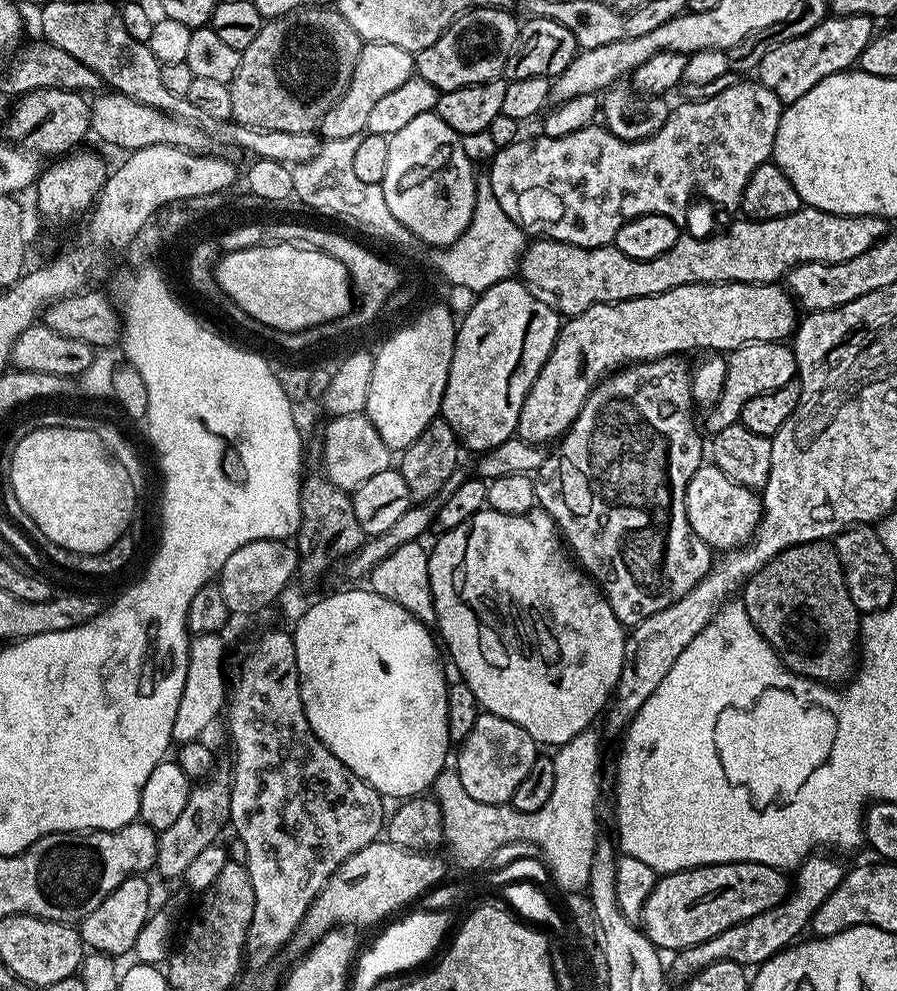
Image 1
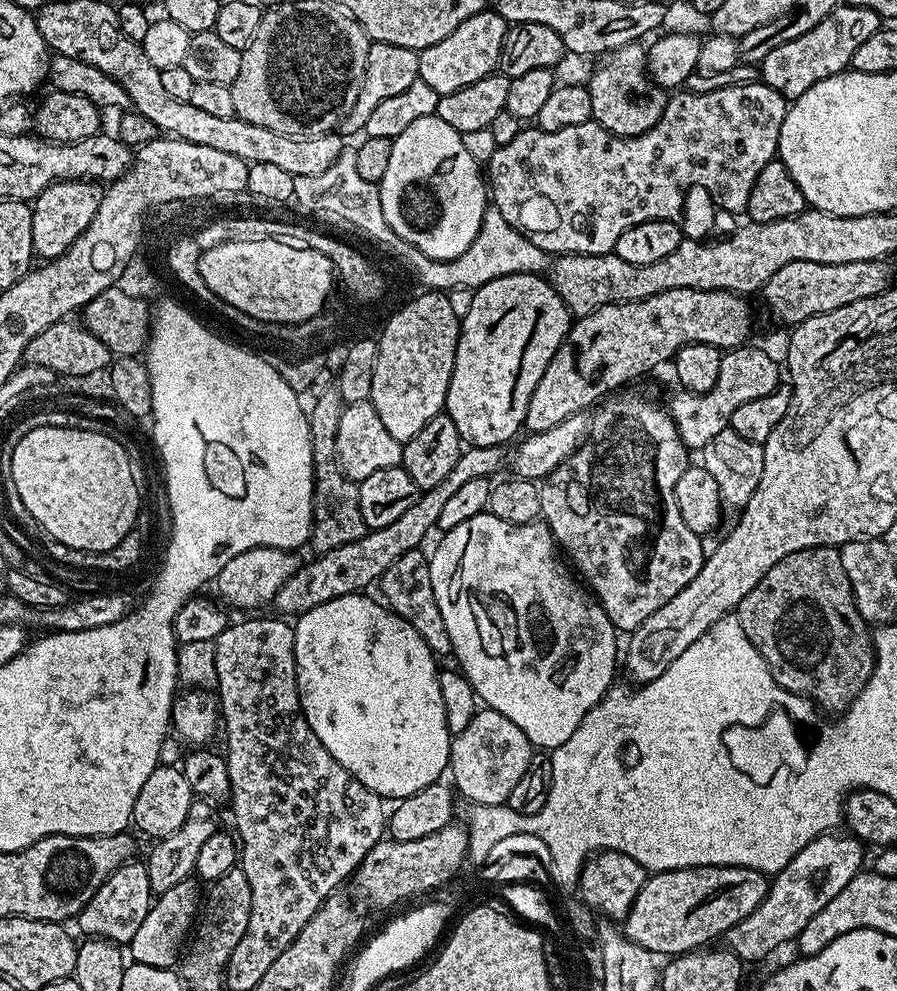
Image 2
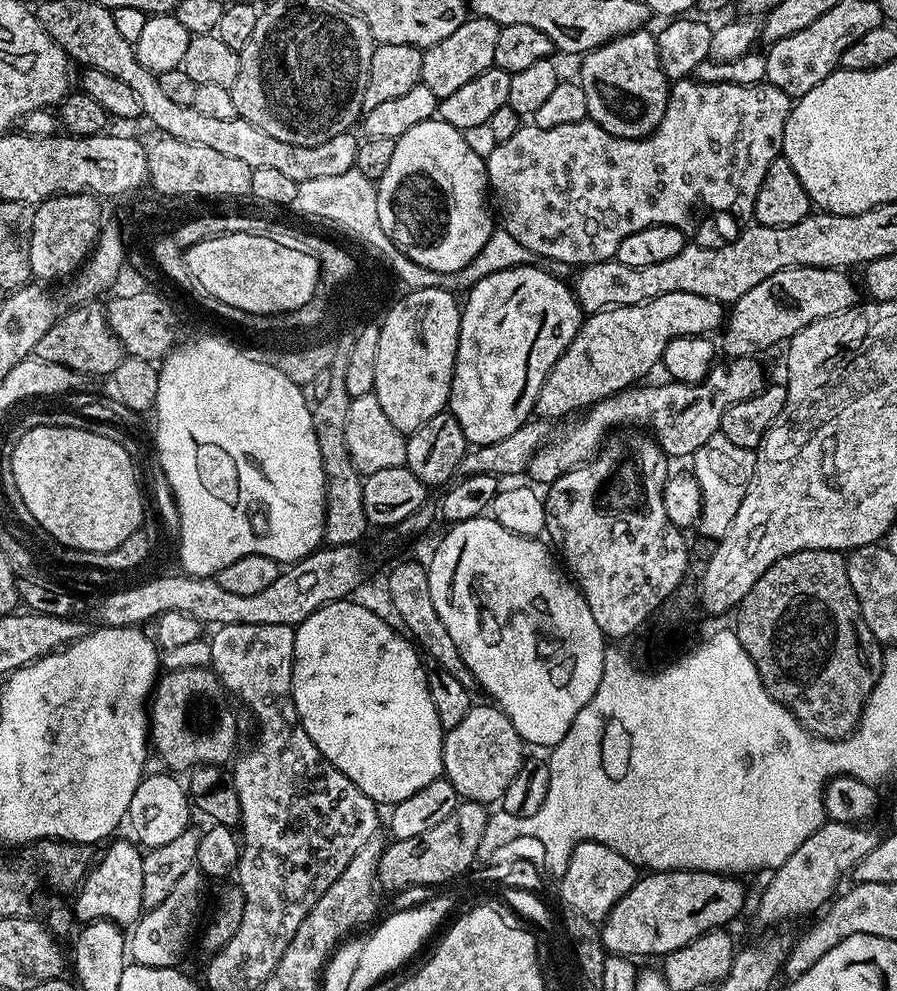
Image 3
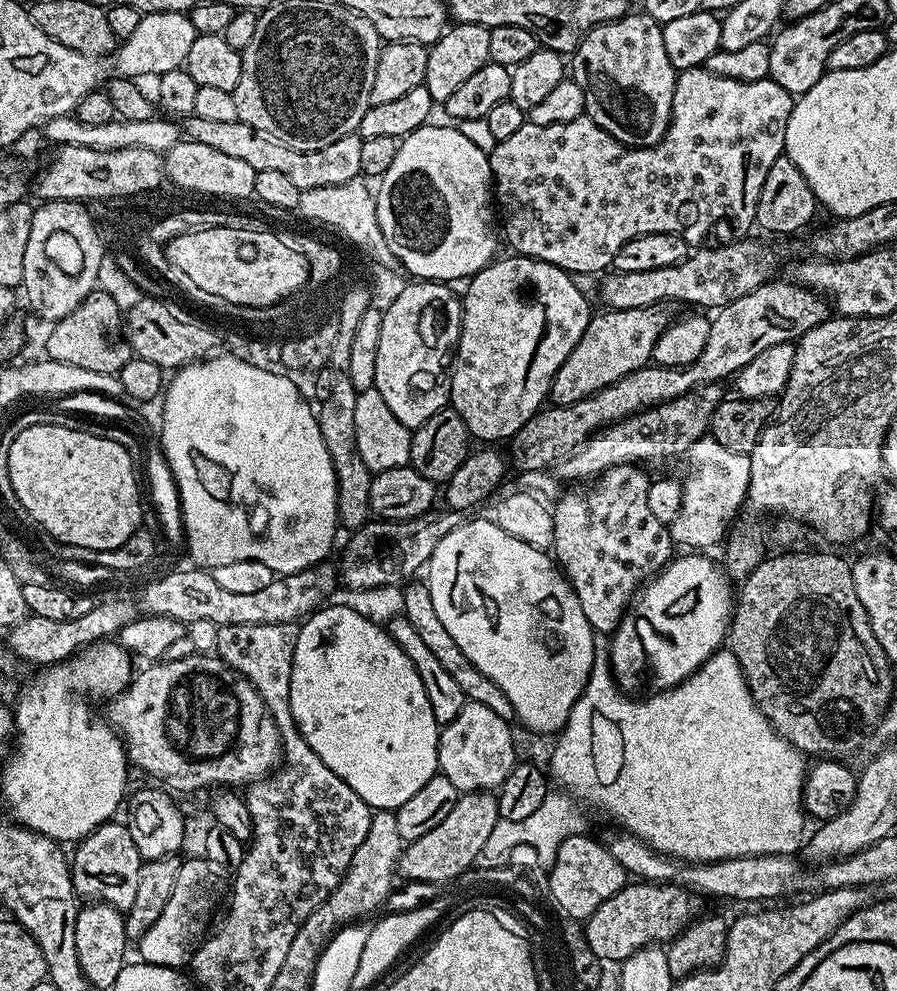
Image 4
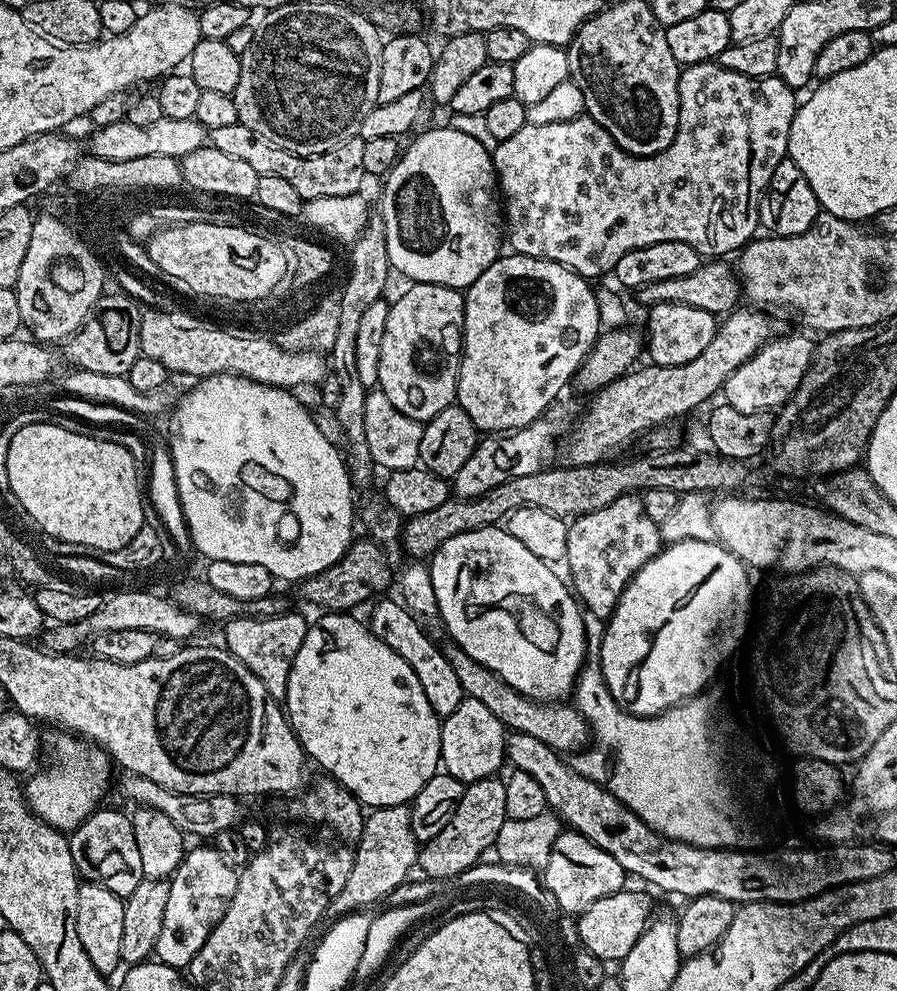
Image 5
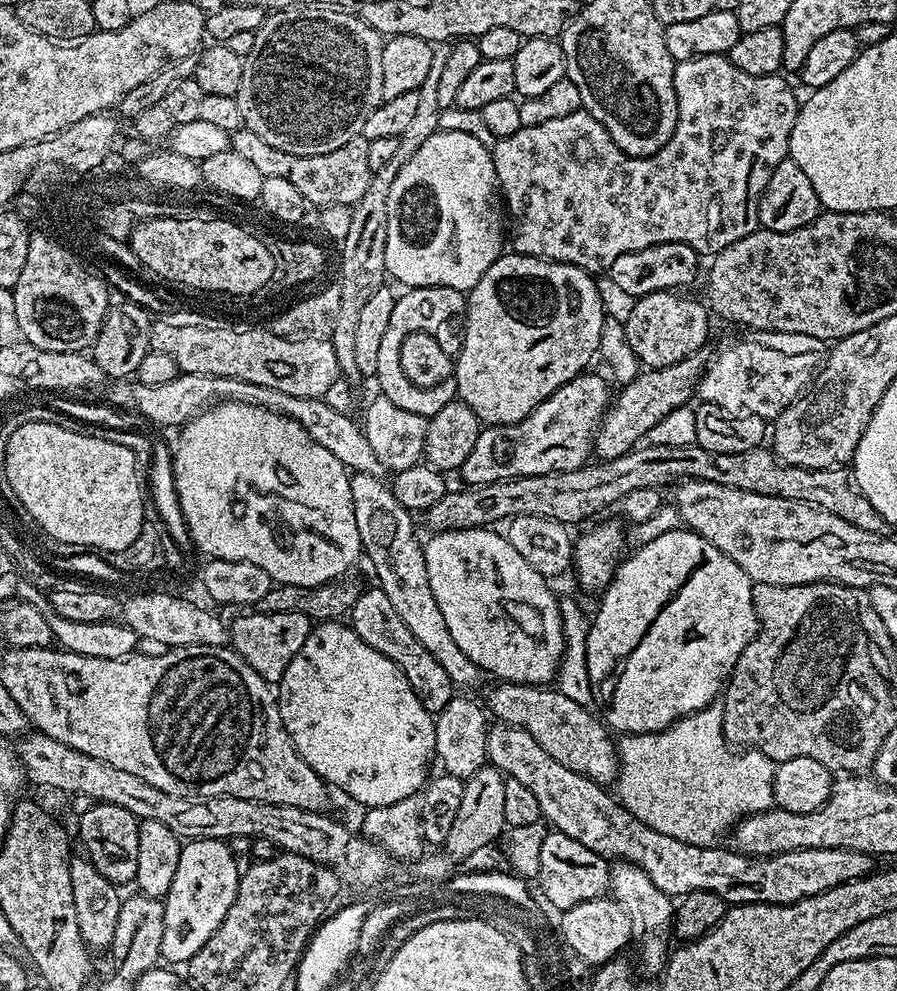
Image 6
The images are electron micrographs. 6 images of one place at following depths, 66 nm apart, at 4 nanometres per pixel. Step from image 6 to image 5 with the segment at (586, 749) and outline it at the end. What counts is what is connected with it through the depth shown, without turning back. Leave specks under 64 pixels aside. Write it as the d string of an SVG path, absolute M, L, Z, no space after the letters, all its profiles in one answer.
M448 642L443 645L443 649L450 666L454 666L454 674L458 674L458 682L462 682L464 695L478 698L478 702L488 707L490 714L494 714L494 718L498 718L498 722L502 722L505 729L530 734L530 738L538 738L538 742L550 746L557 754L575 753L589 743L590 733L584 715L571 703L532 700L514 690L486 666L474 662L474 658L470 658L470 654L466 654L458 645Z

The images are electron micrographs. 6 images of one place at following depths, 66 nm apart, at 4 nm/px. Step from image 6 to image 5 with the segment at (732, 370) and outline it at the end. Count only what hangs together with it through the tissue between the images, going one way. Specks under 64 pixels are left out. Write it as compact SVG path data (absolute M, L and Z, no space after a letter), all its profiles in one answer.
M781 334L761 345L748 360L742 362L731 372L722 385L723 399L734 410L743 412L767 412L783 408L785 402L791 398L809 365L812 364L814 355L813 341L808 341L804 336L788 336Z

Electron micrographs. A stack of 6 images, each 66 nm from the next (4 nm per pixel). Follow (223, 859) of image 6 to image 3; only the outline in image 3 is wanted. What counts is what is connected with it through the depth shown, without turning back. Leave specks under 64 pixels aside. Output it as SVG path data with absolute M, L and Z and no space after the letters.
M193 866L178 878L178 886L170 890L170 895L156 908L147 909L136 921L130 932L130 939L126 948L131 959L142 966L154 966L155 968L174 968L181 962L184 951L188 948L188 939L192 936L192 927L196 924L196 911L200 908L200 895L204 888L200 885L202 873L199 868Z

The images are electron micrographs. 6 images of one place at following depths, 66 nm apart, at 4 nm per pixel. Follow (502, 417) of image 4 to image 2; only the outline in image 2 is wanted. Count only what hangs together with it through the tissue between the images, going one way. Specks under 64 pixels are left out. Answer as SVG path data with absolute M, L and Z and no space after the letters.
M534 272L494 278L475 289L471 296L468 313L463 313L460 322L460 337L454 354L454 370L444 399L444 412L454 418L454 426L458 426L458 434L465 445L504 446L507 440L515 441L516 431L524 428L530 394L534 394L538 378L542 378L546 366L550 366L550 358L554 358L558 346L567 338L574 317L551 283Z

